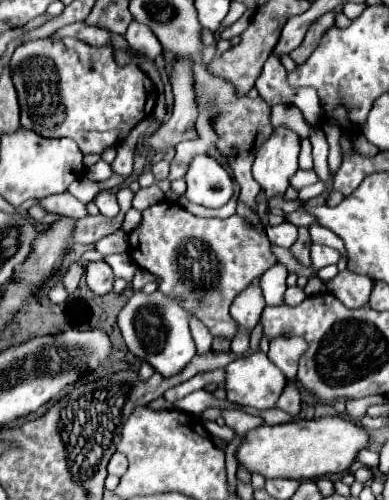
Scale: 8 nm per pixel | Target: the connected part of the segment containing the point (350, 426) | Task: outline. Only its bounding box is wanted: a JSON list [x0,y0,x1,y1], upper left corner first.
[238,415,372,479]

